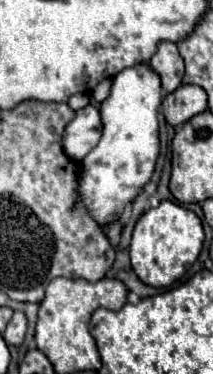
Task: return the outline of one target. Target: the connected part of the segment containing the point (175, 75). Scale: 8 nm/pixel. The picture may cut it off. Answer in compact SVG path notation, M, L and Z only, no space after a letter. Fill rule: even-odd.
M160 42L158 52L150 58L150 68L160 74L164 92L174 92L182 84L184 76L184 62L178 54L176 44L172 42Z

